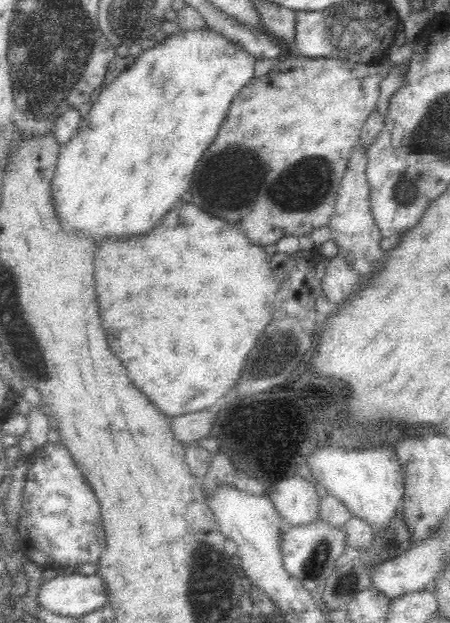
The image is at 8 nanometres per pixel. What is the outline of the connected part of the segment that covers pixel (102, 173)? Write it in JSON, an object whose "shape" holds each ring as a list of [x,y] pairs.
{"shape":[[[202,25],[198,29],[178,29],[176,33],[166,36],[162,41],[153,41],[144,45],[142,52],[135,57],[132,65],[124,68],[110,84],[103,85],[103,88],[98,90],[91,101],[91,109],[81,118],[75,134],[70,138],[70,141],[61,146],[57,161],[58,173],[52,181],[52,189],[54,204],[57,205],[58,214],[62,220],[70,226],[70,229],[82,230],[83,233],[92,235],[97,241],[100,237],[108,237],[108,235],[120,237],[120,235],[134,235],[134,233],[150,231],[154,227],[154,223],[168,209],[172,209],[180,197],[190,189],[196,165],[212,141],[216,139],[219,129],[228,117],[234,97],[255,78],[257,60],[246,51],[240,42],[234,41],[206,25]]]}

